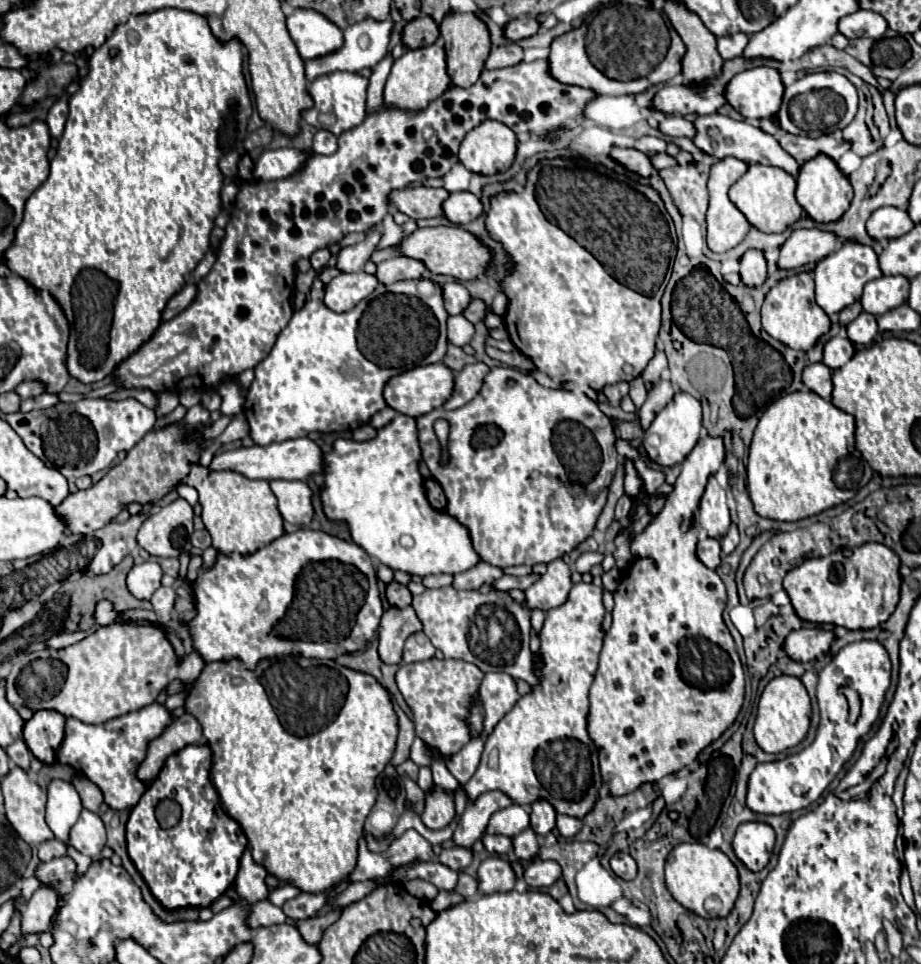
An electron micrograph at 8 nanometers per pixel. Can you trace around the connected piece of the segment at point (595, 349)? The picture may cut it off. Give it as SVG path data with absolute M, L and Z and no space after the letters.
M538 163L527 173L521 193L501 191L491 197L491 209L485 217L485 229L489 237L503 245L507 257L513 263L513 271L499 283L501 291L509 299L503 321L511 341L535 363L539 371L561 383L573 381L577 385L591 385L593 389L601 391L601 387L609 383L631 381L647 367L655 353L655 341L661 327L661 298L672 274L673 261L669 264L661 287L651 297L639 295L629 287L619 285L609 273L605 273L603 265L587 249L583 249L575 239L543 217L535 201L535 185L540 171Z

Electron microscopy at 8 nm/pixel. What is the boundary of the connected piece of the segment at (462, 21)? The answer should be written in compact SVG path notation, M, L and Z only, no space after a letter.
M449 11L441 21L441 35L445 39L445 51L447 51L447 63L449 63L449 77L451 85L455 87L471 87L485 65L485 59L491 49L491 37L487 25L475 15L475 13L457 13Z

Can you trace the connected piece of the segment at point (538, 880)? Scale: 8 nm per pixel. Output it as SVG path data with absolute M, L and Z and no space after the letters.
M535 859L525 867L523 879L529 887L549 887L561 877L561 867L553 861L541 861Z

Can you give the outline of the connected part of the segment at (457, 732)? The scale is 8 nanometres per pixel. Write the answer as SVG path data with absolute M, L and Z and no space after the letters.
M427 659L419 663L399 665L395 675L397 687L413 711L415 733L425 741L427 747L439 749L441 755L449 757L457 753L465 743L471 741L467 729L467 715L469 715L469 699L477 695L479 683L483 673L479 667L459 659Z

